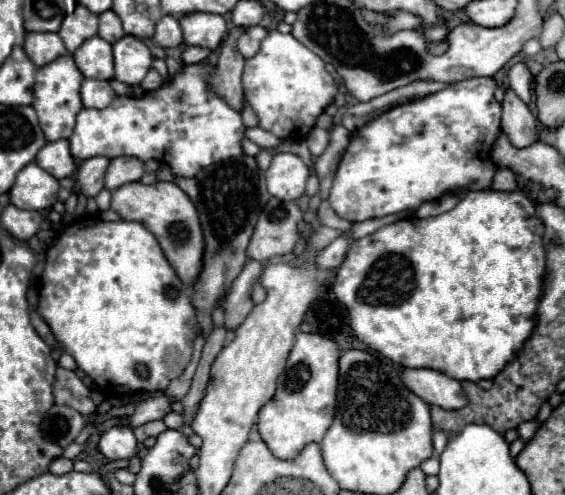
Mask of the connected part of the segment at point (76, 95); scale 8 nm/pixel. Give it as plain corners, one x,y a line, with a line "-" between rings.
64,55
64,57
56,59
56,61
40,67
36,71
32,107
36,109
36,115
40,119
40,127
42,127
48,141
68,139
72,135
76,115
82,109
82,101
80,101
80,83
82,83
82,79
84,77
80,75
72,55

